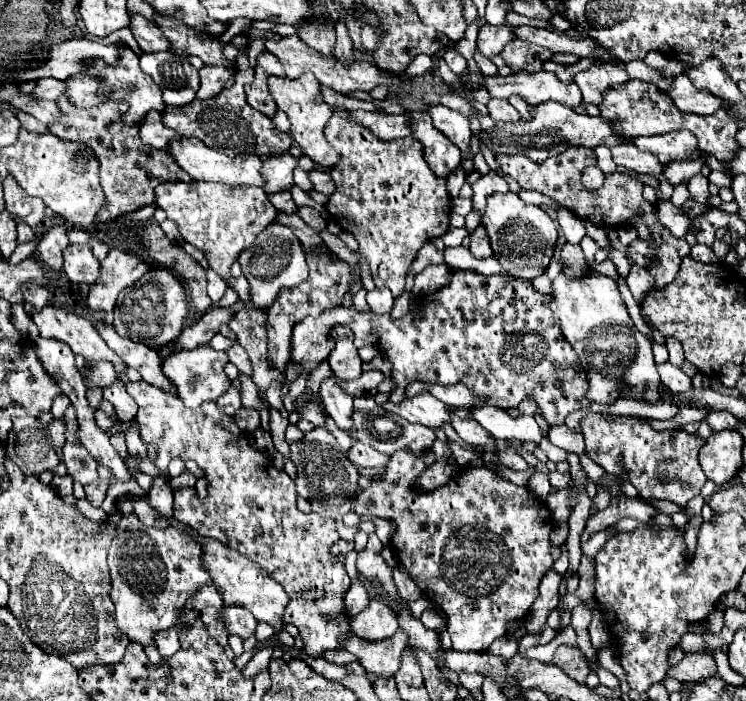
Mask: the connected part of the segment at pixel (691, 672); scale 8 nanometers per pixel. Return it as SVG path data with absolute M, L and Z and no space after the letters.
M692 654L690 658L684 658L680 664L672 666L666 676L676 678L684 684L702 682L710 676L716 676L716 664L710 654Z

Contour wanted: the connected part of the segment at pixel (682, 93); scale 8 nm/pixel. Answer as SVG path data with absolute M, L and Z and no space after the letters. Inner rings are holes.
M686 74L674 76L670 90L664 90L662 94L668 96L678 110L700 116L708 116L714 114L716 110L726 108L722 102L718 102L718 98L714 98L714 94L706 94L706 90L704 92L696 90Z

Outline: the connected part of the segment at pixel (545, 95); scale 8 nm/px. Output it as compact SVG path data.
M522 72L514 76L484 76L484 74L468 74L472 80L472 94L478 84L484 84L494 98L508 98L512 94L524 96L530 104L542 104L548 100L560 102L564 106L578 106L582 102L582 94L574 82L564 84L554 72Z

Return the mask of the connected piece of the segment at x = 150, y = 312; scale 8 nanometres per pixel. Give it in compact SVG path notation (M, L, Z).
M152 268L146 272L134 286L126 288L114 306L114 322L112 326L118 330L118 336L128 338L132 342L142 342L150 348L160 348L170 342L174 342L182 328L184 328L184 316L188 310L188 300L182 282L170 270Z

